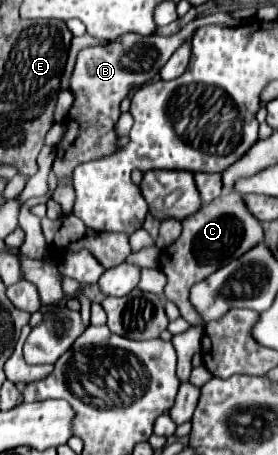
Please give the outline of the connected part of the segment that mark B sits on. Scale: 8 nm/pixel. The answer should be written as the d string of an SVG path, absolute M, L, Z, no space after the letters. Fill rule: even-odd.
M135 32L123 34L113 42L89 46L83 48L77 54L75 70L69 80L69 90L73 92L75 100L69 110L69 122L63 138L55 146L55 160L53 160L53 172L57 176L57 188L53 192L53 200L61 204L63 214L71 214L73 202L75 202L75 190L73 190L73 170L91 160L101 160L105 156L115 154L117 148L117 132L115 124L121 116L121 100L139 84L149 82L153 76L159 74L161 66L171 58L175 52L175 44L183 42L185 38L175 36L141 36Z

